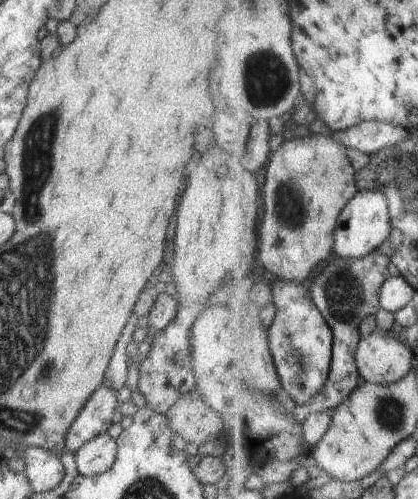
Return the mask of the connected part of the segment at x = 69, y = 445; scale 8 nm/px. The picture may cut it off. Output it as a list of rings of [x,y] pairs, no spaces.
[[[101,383],[99,389],[95,389],[66,433],[66,451],[75,455],[87,441],[108,433],[115,410],[119,408],[117,392],[109,383]]]

